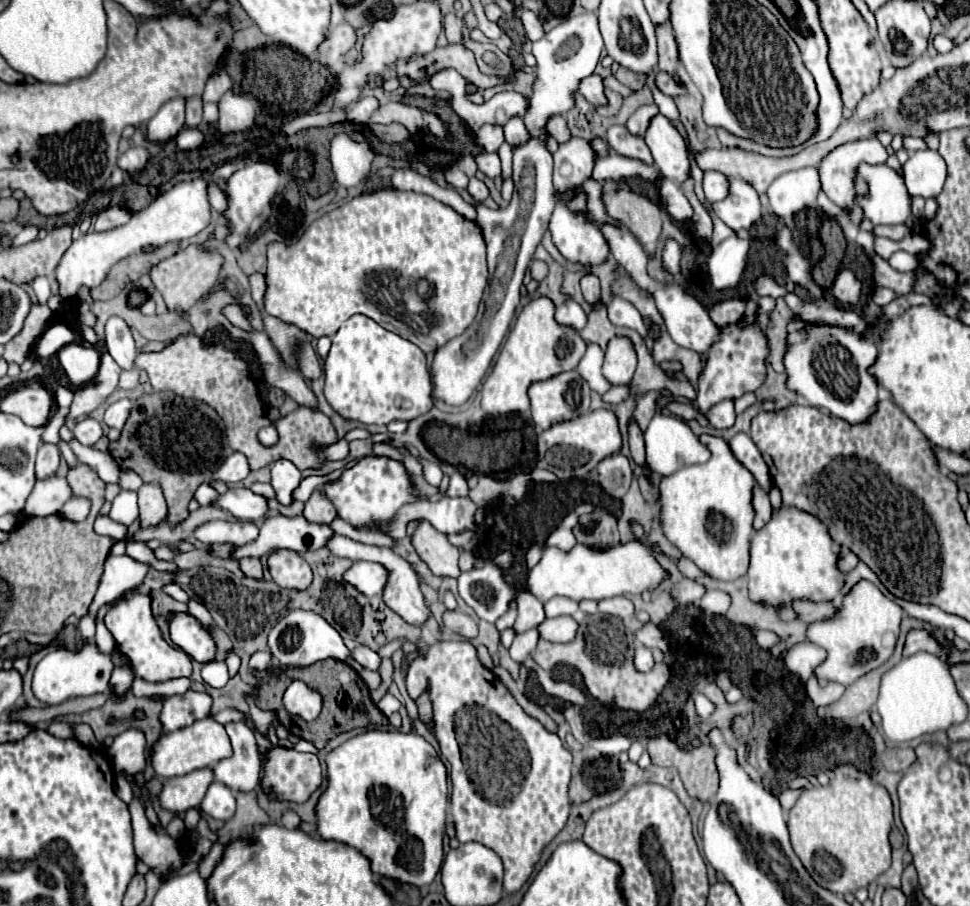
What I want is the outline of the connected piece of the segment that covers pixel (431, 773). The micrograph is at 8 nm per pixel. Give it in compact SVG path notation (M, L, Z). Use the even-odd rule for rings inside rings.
M367 731L327 755L329 785L319 799L319 835L355 847L371 861L371 871L415 887L433 883L443 861L443 835L447 821L447 771L437 751L417 733Z

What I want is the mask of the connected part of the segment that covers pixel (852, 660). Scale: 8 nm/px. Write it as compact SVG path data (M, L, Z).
M861 579L855 583L833 617L809 623L807 627L807 641L827 651L825 661L815 669L817 679L851 685L861 675L883 665L893 655L901 617L903 607L885 597L871 581Z

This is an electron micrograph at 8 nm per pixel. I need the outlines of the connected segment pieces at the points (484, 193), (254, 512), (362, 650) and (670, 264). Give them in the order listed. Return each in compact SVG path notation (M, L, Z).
M471 177L467 191L469 191L469 195L471 195L475 201L485 201L485 199L489 197L487 185L485 185L481 179L477 179L477 177Z
M243 487L229 489L225 495L219 497L219 501L215 505L243 521L265 519L267 511L269 511L267 499L263 495L257 495L251 489L243 489Z
M355 647L353 651L351 651L351 657L359 663L359 665L363 665L363 667L367 667L367 669L377 669L379 667L379 663L381 663L381 659L379 659L379 655L375 653L375 651L371 651L369 647Z
M669 241L665 251L663 251L663 265L671 273L677 273L679 271L679 261L681 261L681 247L675 241Z

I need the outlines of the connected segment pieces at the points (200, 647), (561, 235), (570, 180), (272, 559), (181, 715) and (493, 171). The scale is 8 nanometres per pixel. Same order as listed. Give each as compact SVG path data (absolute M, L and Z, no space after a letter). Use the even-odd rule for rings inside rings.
M191 615L171 617L171 639L195 661L211 661L215 655L215 643L205 627Z
M565 201L557 203L549 231L553 235L553 243L569 261L577 261L587 267L605 261L609 255L609 247L599 231L599 225L581 215L573 215Z
M573 137L569 143L559 145L559 149L553 153L553 161L557 171L557 181L553 181L553 185L557 191L561 191L591 177L595 155L587 139Z
M277 549L269 555L267 567L273 581L285 589L305 589L311 583L311 567L297 551Z
M185 691L183 695L167 697L161 711L163 731L175 731L179 727L187 727L193 721L199 721L209 715L213 705L213 697L207 693Z
M497 153L475 155L475 161L479 165L479 171L483 171L487 177L491 177L491 179L501 177L501 159Z

